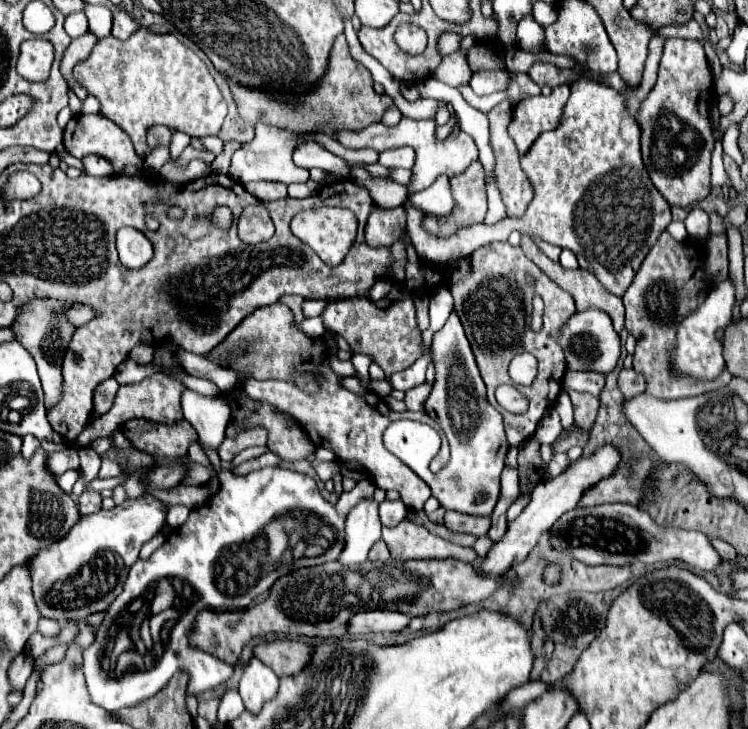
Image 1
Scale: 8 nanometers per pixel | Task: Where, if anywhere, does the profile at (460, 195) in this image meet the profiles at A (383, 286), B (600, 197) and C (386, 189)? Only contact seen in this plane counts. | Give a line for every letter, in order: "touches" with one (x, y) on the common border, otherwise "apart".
A: apart
B: touches (447, 235)
C: apart

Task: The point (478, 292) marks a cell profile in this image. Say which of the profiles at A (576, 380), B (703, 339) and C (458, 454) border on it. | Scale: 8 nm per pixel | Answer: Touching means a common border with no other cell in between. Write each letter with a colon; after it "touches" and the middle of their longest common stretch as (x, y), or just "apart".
A: touches (562, 378)
B: apart
C: touches (496, 409)

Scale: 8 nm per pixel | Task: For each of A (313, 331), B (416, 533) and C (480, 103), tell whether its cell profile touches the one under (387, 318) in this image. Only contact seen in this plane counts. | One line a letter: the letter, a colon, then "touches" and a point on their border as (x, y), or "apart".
A: touches (322, 323)
B: apart
C: apart

